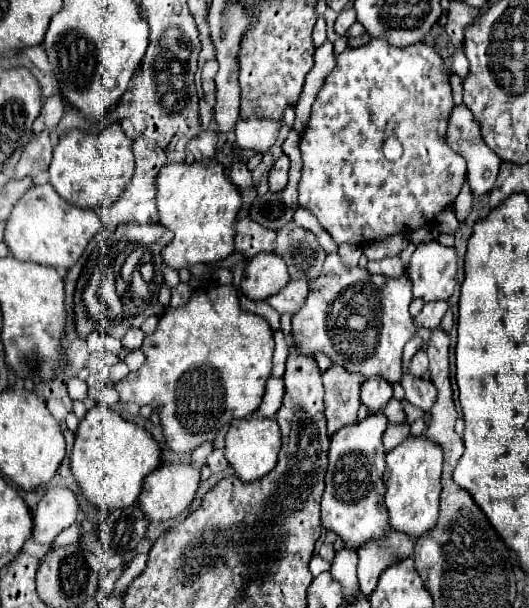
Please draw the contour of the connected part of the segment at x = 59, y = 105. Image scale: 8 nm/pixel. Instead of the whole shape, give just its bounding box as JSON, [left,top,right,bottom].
[33,95,63,135]

